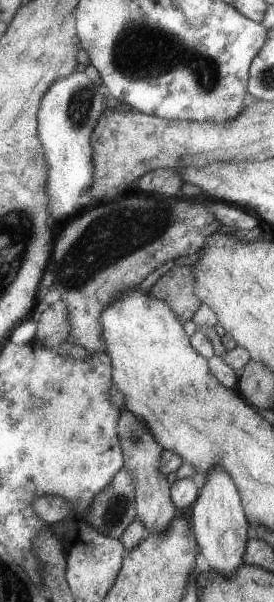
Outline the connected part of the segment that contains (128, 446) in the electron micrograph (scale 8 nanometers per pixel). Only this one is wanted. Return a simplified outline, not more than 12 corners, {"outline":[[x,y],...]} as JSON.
{"outline":[[124,409],[117,434],[134,479],[137,517],[164,533],[176,507],[162,443]]}

